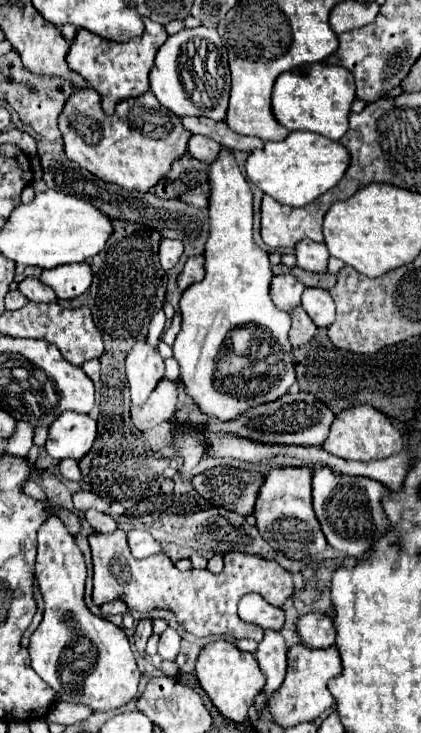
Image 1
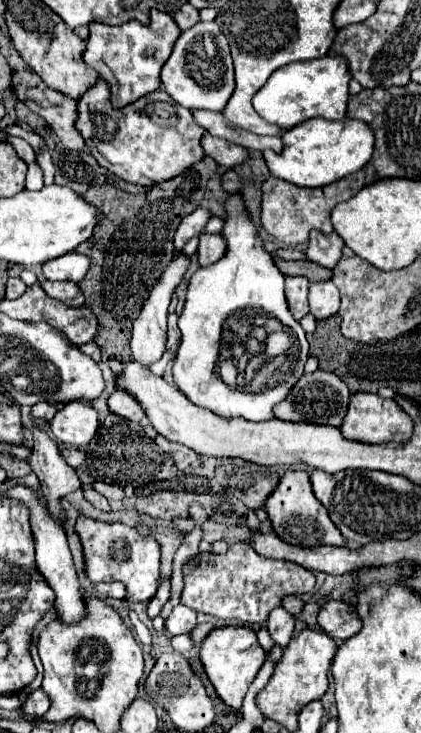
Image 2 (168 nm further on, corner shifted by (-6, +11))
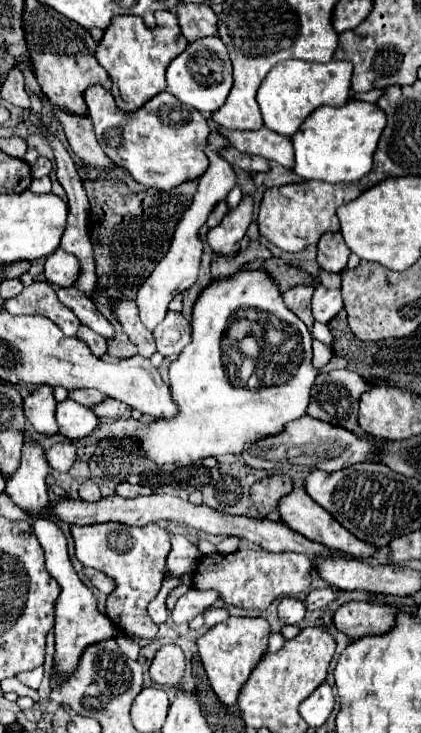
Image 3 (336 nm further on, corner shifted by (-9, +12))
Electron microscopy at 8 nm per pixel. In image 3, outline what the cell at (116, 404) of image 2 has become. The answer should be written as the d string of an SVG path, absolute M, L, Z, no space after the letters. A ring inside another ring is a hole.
M106 398L102 400L100 404L92 406L92 412L96 416L106 416L106 418L114 418L114 416L120 416L126 412L126 404L120 402L120 400L114 400L114 398Z

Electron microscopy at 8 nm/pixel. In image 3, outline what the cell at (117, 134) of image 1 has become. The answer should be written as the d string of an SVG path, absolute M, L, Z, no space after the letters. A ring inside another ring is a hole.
M96 84L84 92L88 116L94 124L96 140L106 156L146 188L172 190L182 182L200 178L208 168L208 156L204 152L208 144L210 126L206 118L168 92L156 94L136 112L122 112L110 90Z

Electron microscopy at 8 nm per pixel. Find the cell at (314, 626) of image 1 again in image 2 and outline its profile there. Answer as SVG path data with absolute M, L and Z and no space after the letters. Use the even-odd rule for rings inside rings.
M329 601L319 611L319 627L337 641L345 641L361 631L363 623L357 609L345 601Z

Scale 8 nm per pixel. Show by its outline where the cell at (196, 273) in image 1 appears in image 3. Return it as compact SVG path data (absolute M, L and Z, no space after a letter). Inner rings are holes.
M246 196L232 212L224 216L218 228L212 228L208 232L206 236L208 246L220 256L236 254L240 250L240 240L246 234L250 222L252 222L252 198Z

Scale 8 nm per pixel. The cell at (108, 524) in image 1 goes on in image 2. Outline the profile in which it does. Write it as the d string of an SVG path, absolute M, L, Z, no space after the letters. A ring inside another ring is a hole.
M83 485L83 495L85 495L85 499L87 499L93 507L97 507L97 509L101 509L101 511L111 511L107 499L105 499L103 495L99 495L91 485Z

